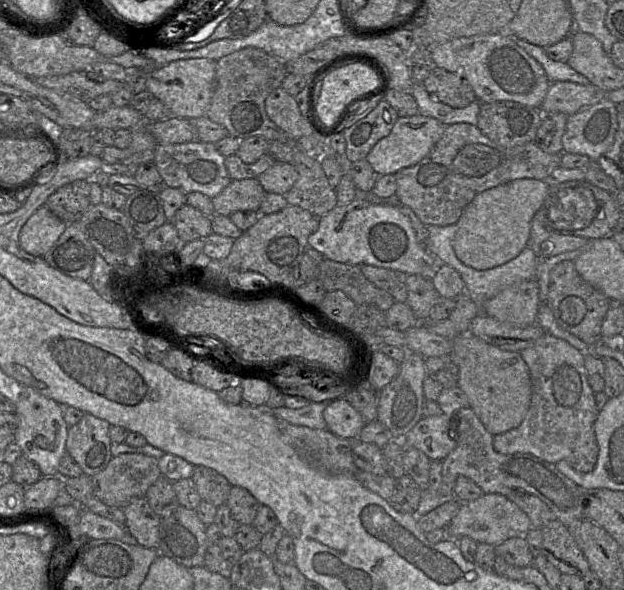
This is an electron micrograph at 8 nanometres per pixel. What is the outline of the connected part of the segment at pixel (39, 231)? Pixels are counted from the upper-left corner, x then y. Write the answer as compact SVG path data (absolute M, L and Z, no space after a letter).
M43 205L22 225L18 235L19 246L32 256L42 257L64 232L66 225Z

